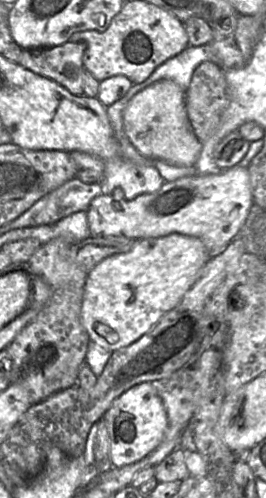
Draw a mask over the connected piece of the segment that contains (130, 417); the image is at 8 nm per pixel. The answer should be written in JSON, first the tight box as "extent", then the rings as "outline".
{"extent":[103,382,168,467],"outline":[[[144,382],[125,391],[111,404],[103,417],[110,440],[113,467],[135,463],[152,452],[162,441],[168,426],[162,399],[151,382]]]}

